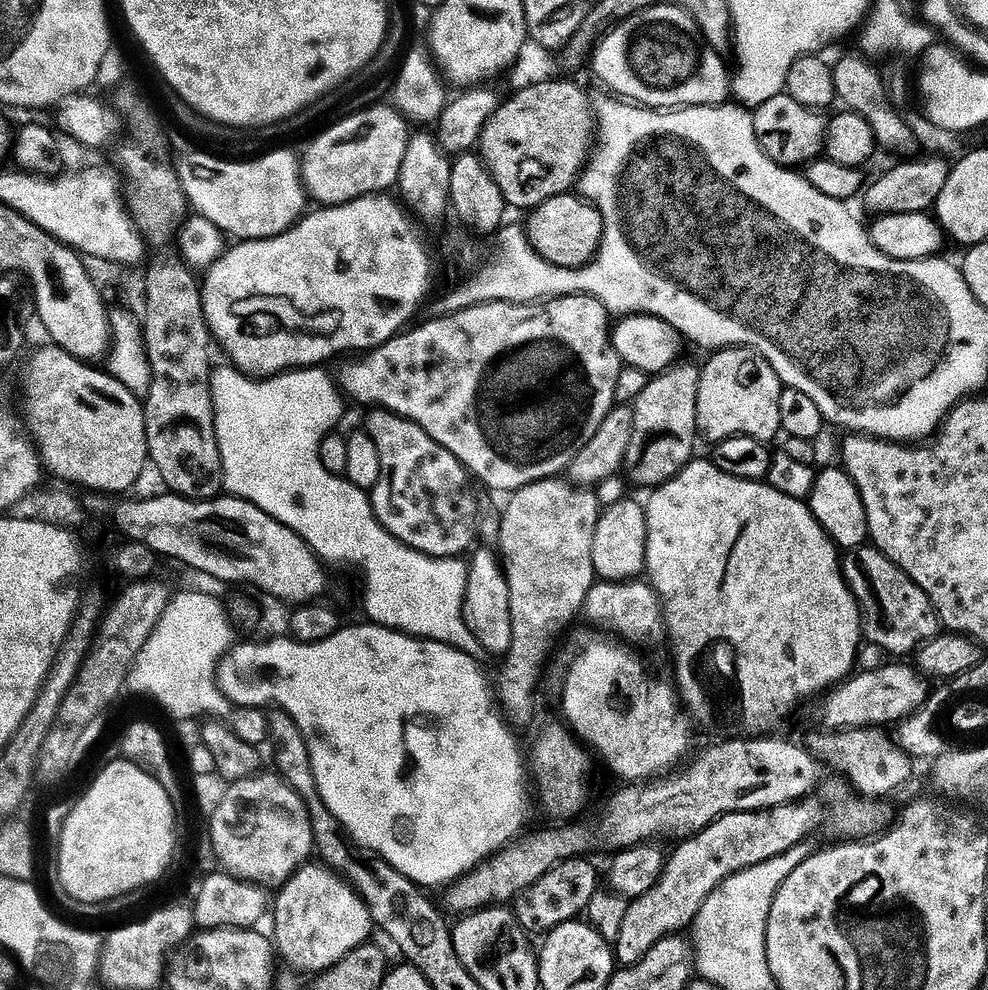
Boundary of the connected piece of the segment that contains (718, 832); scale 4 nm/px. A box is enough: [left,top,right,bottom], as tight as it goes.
[614,796,827,966]

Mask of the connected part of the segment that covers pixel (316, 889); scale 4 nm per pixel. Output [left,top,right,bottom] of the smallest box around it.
[275,862,374,973]

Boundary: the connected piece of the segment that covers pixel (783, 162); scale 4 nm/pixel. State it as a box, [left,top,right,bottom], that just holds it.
[752,94,828,169]

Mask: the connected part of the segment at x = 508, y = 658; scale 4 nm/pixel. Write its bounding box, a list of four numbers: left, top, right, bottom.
[498,478,601,725]

